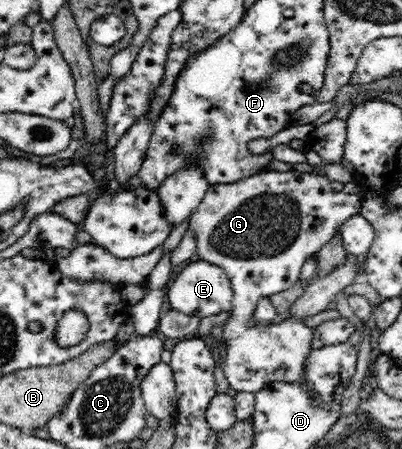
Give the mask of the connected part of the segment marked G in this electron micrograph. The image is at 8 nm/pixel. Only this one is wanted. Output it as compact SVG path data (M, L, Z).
M268 169L234 183L209 186L201 204L189 216L188 229L193 231L197 239L195 255L199 255L200 261L220 266L233 288L231 318L223 326L222 337L227 354L221 366L231 388L255 394L271 383L305 382L305 361L312 351L315 327L307 327L304 323L256 324L254 313L263 297L285 291L301 280L300 273L306 261L315 257L320 248L336 236L342 224L357 213L359 204L356 195L335 192L332 182L317 172L280 172Z

